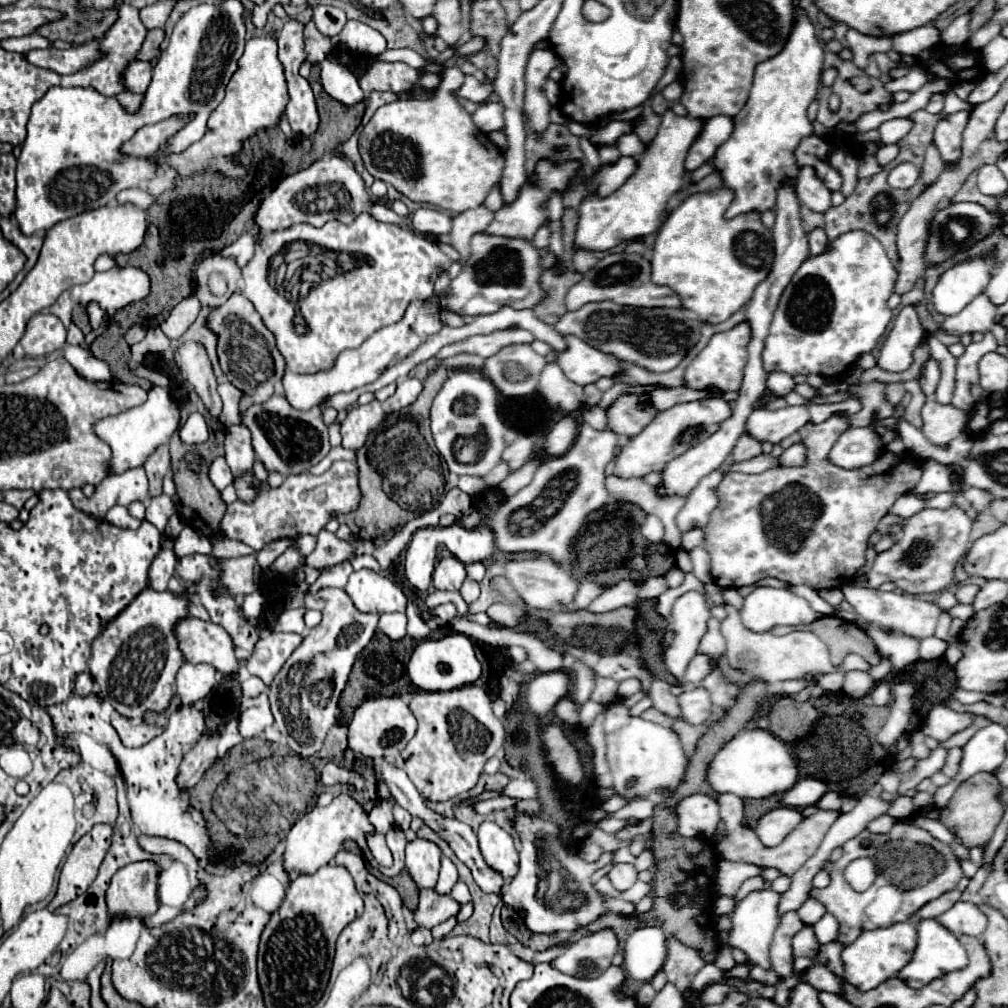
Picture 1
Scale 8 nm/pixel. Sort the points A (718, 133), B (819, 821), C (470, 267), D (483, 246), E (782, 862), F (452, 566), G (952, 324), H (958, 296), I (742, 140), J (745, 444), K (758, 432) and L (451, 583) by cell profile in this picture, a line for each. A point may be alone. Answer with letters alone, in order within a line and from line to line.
A
B E
C D
F L
G
H
I
J
K

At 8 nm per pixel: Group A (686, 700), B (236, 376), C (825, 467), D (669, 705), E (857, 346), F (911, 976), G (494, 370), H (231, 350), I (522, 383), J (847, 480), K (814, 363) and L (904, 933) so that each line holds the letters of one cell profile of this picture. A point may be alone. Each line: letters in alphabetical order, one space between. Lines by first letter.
A
B H
C J
D
E K
F
G I
L

